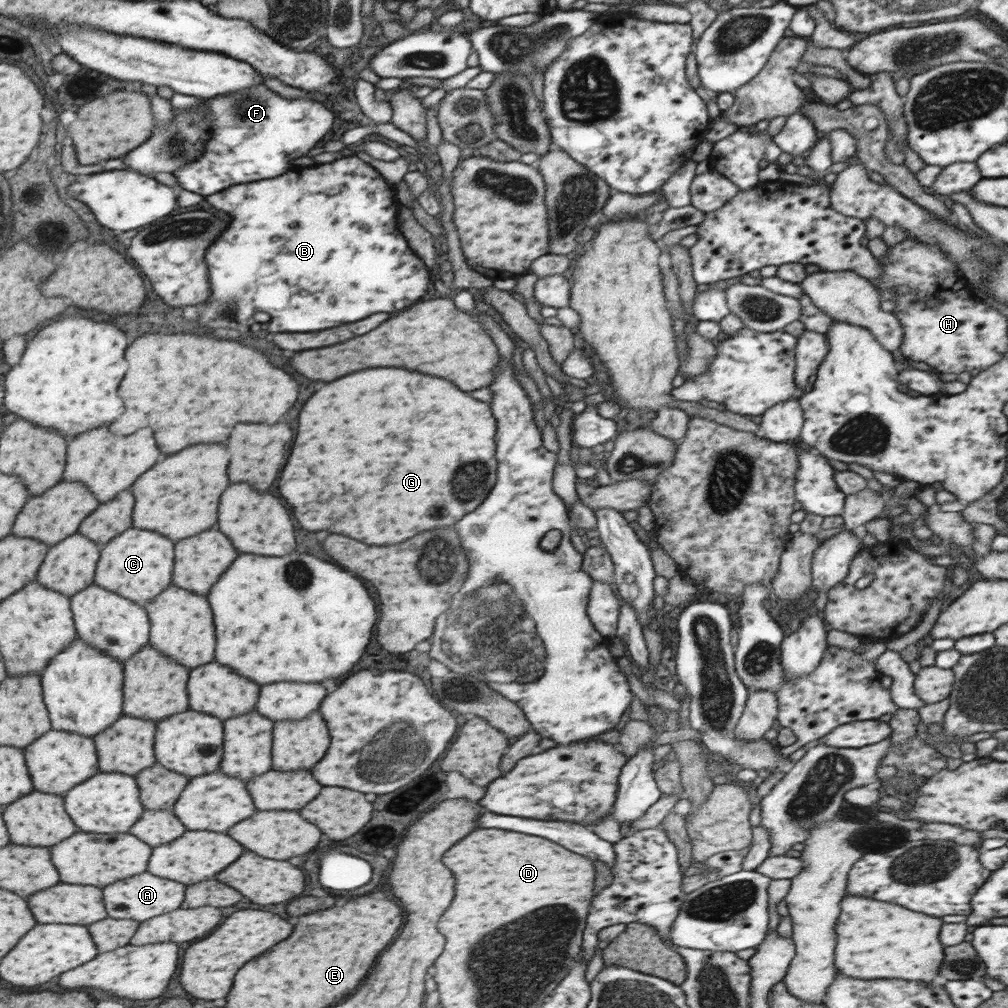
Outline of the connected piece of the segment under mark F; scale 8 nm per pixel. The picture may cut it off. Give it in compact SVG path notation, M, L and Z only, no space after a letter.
M257 84L239 93L206 99L174 93L170 102L174 109L202 111L209 122L211 137L207 142L207 152L176 171L176 178L184 190L190 190L202 196L216 194L232 184L274 178L288 172L290 162L294 158L304 156L310 148L314 148L320 142L320 138L326 132L334 131L336 120L334 112L322 103L307 97L284 98L282 96L280 98L278 93L270 90L265 84Z

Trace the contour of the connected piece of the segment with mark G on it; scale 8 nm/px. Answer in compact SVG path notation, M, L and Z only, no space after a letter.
M370 368L370 370L360 370L354 374L348 374L340 380L334 380L330 384L326 384L322 390L318 390L300 410L300 424L298 424L298 434L294 440L294 446L290 450L288 462L282 470L280 482L278 482L278 492L282 494L282 498L290 504L296 520L300 522L300 526L304 530L310 532L318 532L318 530L328 530L334 534L344 534L350 538L356 538L360 542L366 542L370 546L390 546L390 544L400 544L420 532L432 530L432 528L442 528L442 526L452 526L454 522L458 522L460 518L464 518L464 514L469 514L476 510L484 496L470 500L470 502L460 502L454 498L452 494L452 476L454 470L460 468L462 464L470 464L470 462L482 462L486 464L486 468L490 468L490 486L494 486L497 481L496 460L494 458L494 450L496 450L495 436L497 433L497 420L491 412L488 403L482 402L480 399L470 398L466 392L458 390L452 382L442 380L442 378L432 378L432 376L424 376L418 372L410 372L410 370L400 370L400 368Z

